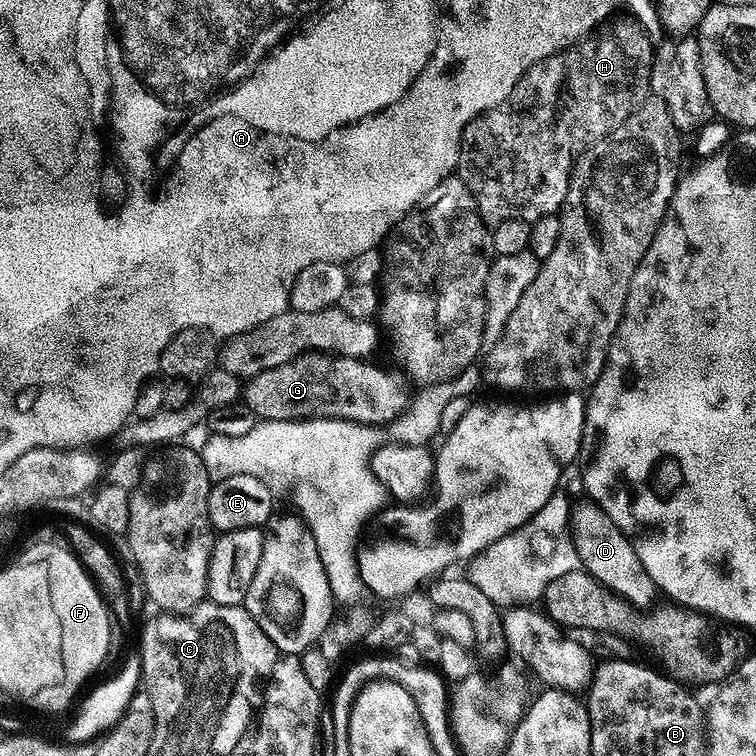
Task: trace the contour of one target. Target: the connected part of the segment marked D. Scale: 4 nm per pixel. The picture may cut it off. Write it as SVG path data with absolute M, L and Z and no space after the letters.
M584 498L572 505L572 541L580 559L580 568L589 572L599 584L605 584L633 609L648 610L657 603L658 589L650 574L646 574L632 540L625 532L618 530L610 514L606 514L599 504L593 504L591 499Z

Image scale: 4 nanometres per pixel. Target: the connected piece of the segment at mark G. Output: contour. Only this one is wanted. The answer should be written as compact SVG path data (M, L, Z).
M303 352L301 356L294 357L290 362L286 362L285 364L273 363L271 368L262 370L257 376L251 377L251 379L243 385L242 404L245 404L245 406L256 415L256 418L259 418L260 420L310 420L313 418L323 418L326 420L353 420L357 424L371 424L373 426L388 426L391 425L392 421L404 415L410 407L408 388L403 384L405 381L403 379L400 380L391 379L386 373L378 368L372 369L371 366L368 365L368 362L357 363L357 361L349 360L347 358L339 360L337 357L327 352Z

